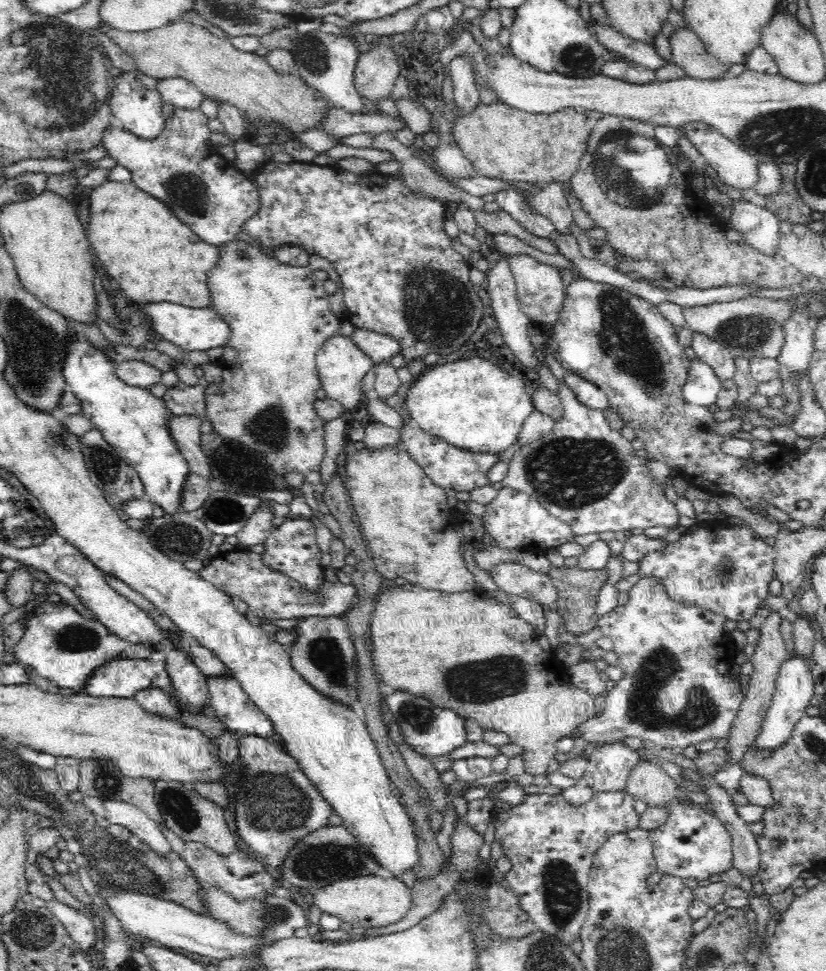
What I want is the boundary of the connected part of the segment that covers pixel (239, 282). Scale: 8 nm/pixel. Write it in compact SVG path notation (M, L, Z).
M244 237L232 239L218 247L219 259L217 265L209 270L207 283L211 292L211 309L217 312L230 325L231 335L228 342L224 344L224 353L218 366L224 370L222 381L214 384L210 383L205 389L206 417L212 422L213 432L216 432L220 439L230 439L248 449L256 449L262 452L270 466L278 475L284 477L288 472L300 472L300 474L309 475L312 470L320 470L320 463L324 458L324 436L326 422L322 421L315 414L314 402L316 402L316 391L321 388L321 379L317 368L317 352L324 345L324 342L331 336L337 334L340 328L339 319L332 311L329 305L329 294L324 290L324 283L314 276L310 267L289 265L278 262L278 260L268 257L262 252L262 249L255 246L251 241Z

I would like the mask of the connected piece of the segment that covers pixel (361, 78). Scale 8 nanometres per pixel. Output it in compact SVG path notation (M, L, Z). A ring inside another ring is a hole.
M374 44L367 53L360 53L354 70L359 95L368 100L386 100L400 72L396 60L394 52L385 44Z

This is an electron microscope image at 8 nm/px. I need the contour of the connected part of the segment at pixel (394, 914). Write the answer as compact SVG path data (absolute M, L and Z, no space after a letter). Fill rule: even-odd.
M376 875L344 878L326 887L322 887L314 895L314 905L322 913L338 917L342 922L365 925L374 929L394 925L403 920L412 908L411 888L399 878L380 878Z

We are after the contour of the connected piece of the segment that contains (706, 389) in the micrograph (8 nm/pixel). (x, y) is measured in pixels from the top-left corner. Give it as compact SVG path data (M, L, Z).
M700 358L690 362L686 385L683 387L683 398L692 405L712 406L717 401L722 382L716 377L713 369Z

